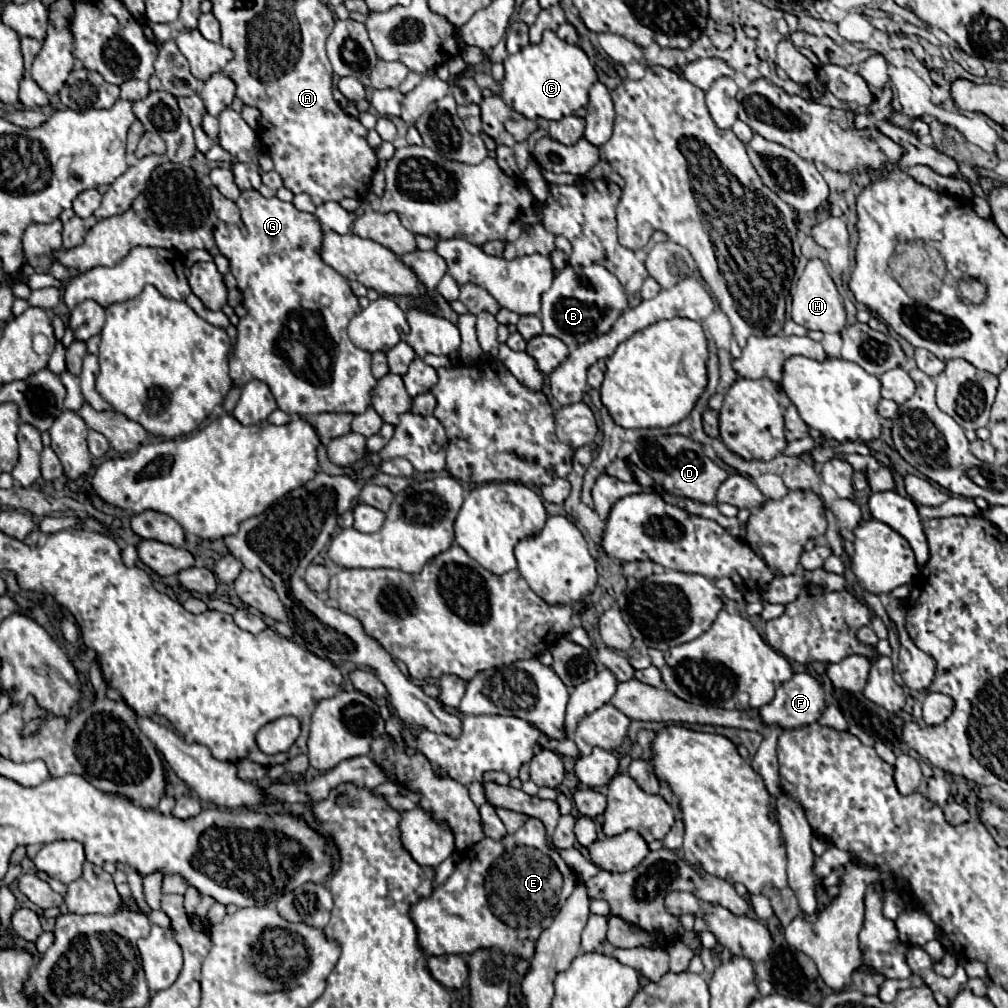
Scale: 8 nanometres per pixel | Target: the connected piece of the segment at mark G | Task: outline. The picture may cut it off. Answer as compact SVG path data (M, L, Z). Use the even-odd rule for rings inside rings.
M246 190L236 200L244 230L238 226L220 226L214 230L214 240L224 258L230 262L230 272L242 292L242 304L248 314L236 326L236 342L230 352L230 378L242 388L252 378L270 386L278 408L290 416L312 416L320 412L352 412L362 414L372 404L376 378L372 376L372 354L360 350L348 338L348 322L362 308L348 280L336 274L322 258L324 230L316 216L300 212L292 202L282 202L276 196L264 198L258 190Z

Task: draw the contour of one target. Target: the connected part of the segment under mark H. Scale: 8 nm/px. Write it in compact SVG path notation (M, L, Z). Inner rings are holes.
M814 258L806 264L804 274L800 276L796 290L792 294L792 312L790 312L792 320L800 326L804 326L806 330L820 330L826 334L834 334L840 332L846 324L846 312L844 312L844 304L842 304L842 296L836 290L834 280L830 278L826 266L822 264L822 260Z

